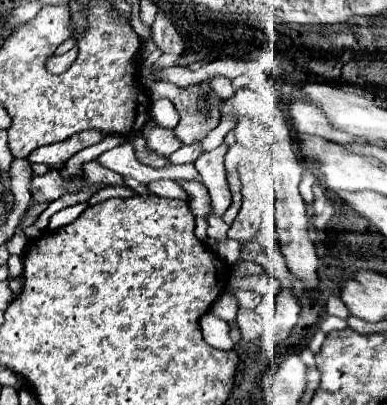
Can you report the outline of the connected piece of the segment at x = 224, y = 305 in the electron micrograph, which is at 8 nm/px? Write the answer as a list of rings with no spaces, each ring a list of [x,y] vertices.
[[[223,293],[223,295],[213,303],[211,313],[213,313],[213,315],[217,315],[219,319],[223,319],[223,321],[229,325],[229,329],[233,331],[233,339],[235,339],[235,343],[237,343],[237,341],[241,339],[241,335],[239,335],[239,331],[237,331],[237,327],[235,327],[237,301],[235,301],[229,293]]]

